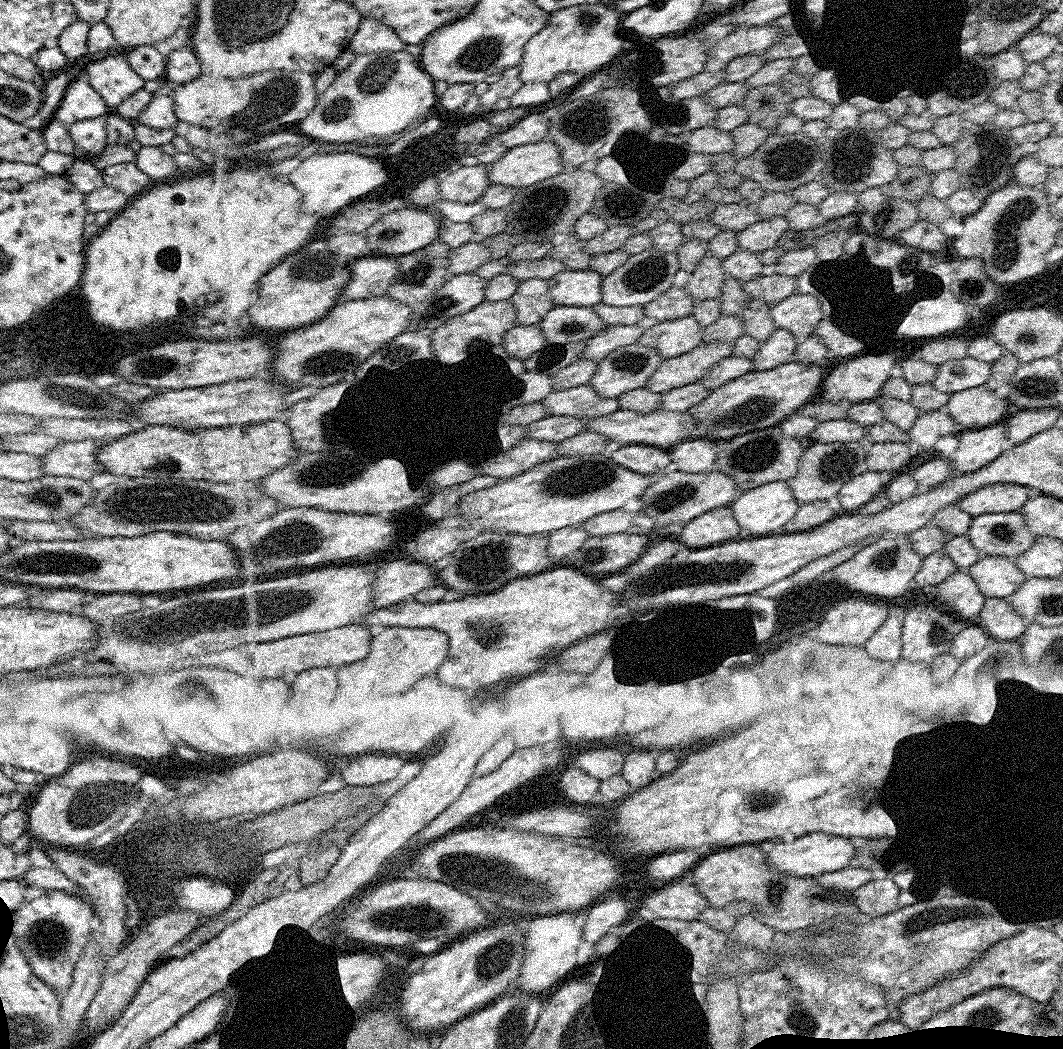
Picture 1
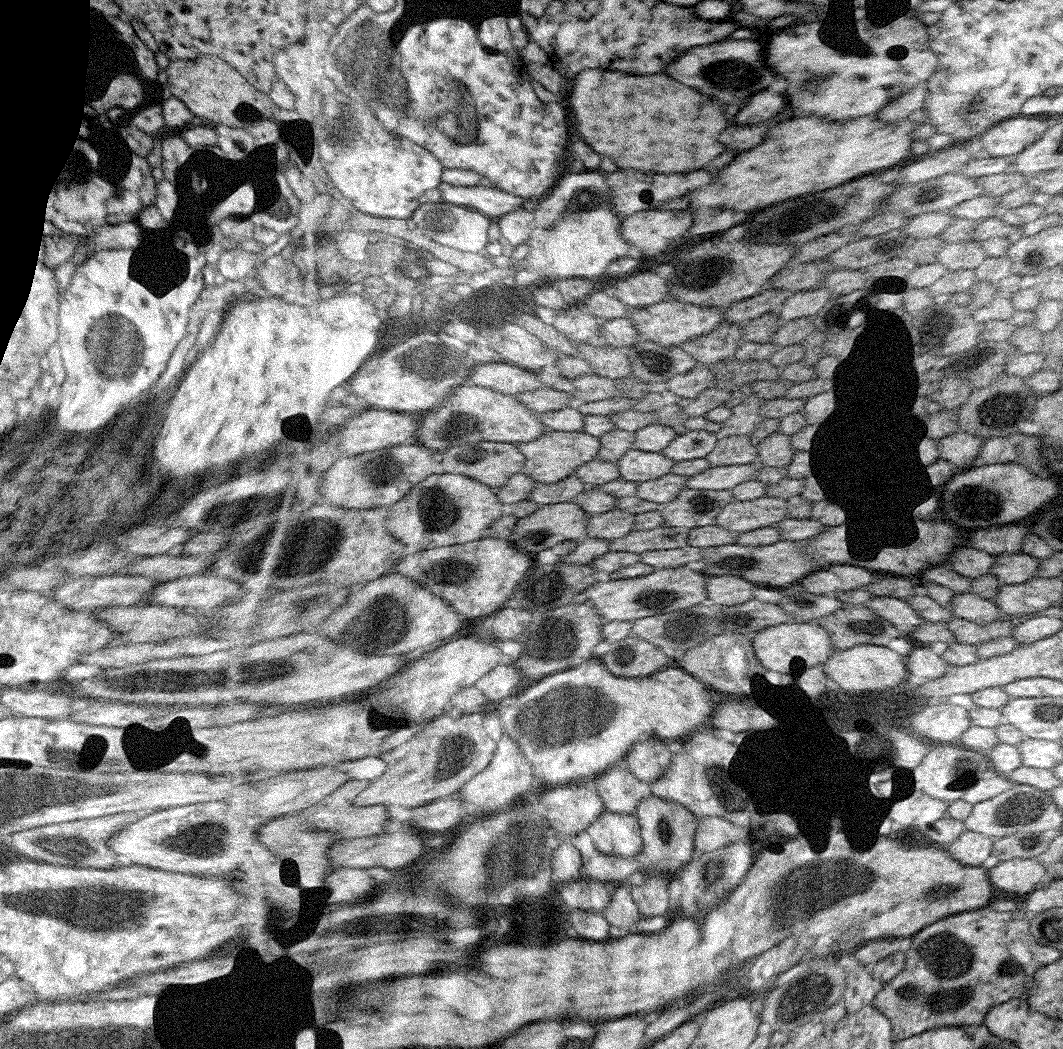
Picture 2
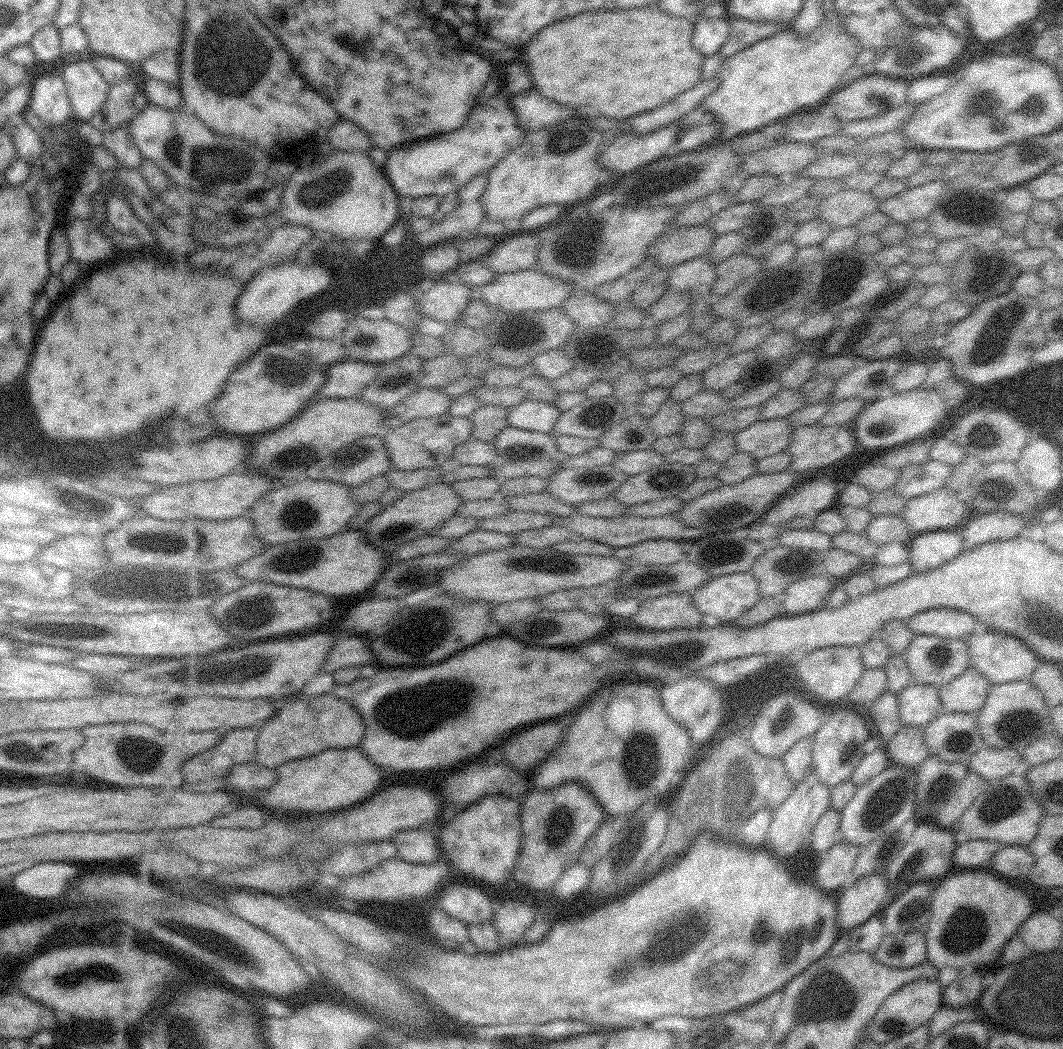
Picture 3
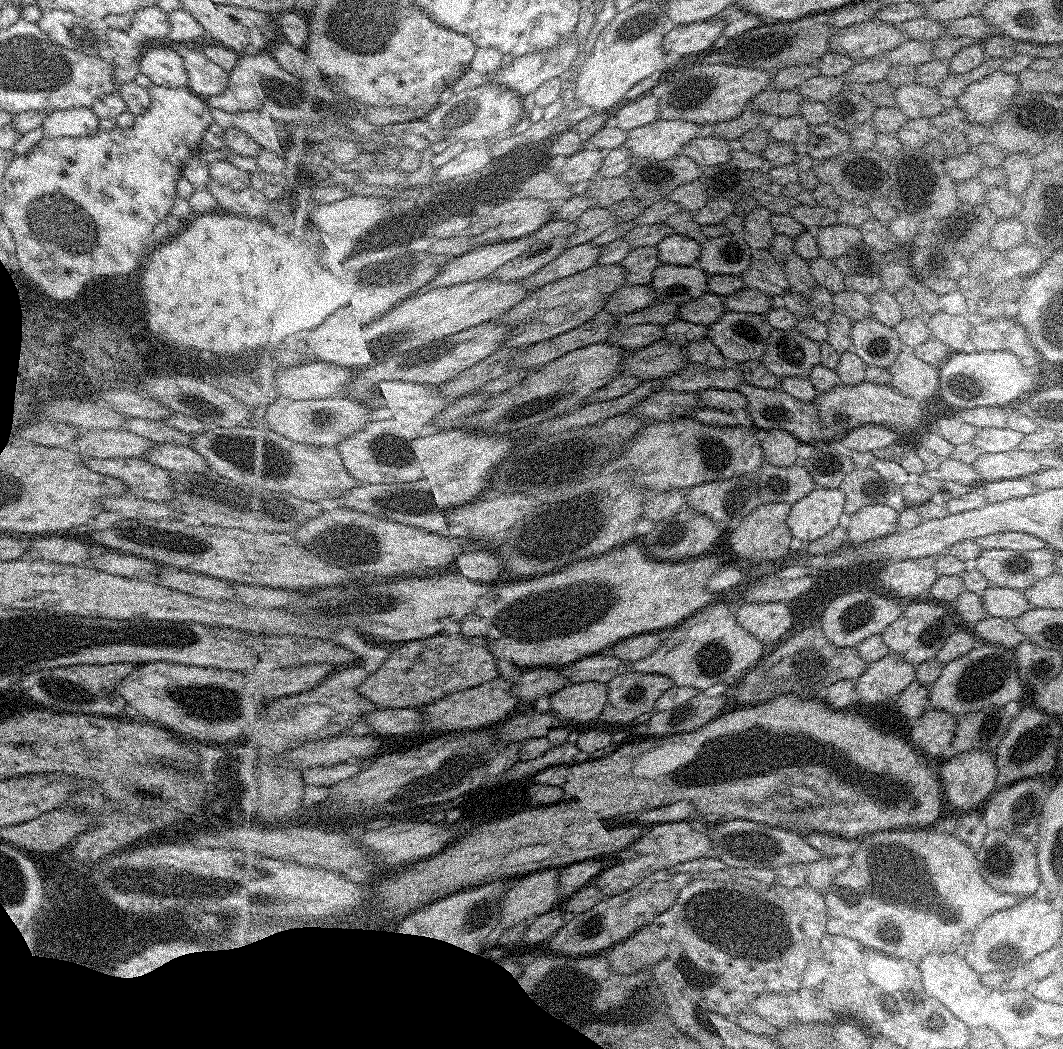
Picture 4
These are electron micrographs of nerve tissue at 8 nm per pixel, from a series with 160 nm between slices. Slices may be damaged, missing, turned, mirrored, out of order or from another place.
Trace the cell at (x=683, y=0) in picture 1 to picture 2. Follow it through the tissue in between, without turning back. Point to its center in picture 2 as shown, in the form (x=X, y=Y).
(x=650, y=232)

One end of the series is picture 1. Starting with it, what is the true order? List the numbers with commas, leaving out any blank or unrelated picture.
1, 3, 4, 2

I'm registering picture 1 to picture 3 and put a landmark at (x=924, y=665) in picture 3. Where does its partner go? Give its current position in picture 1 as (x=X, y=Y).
(x=1002, y=539)

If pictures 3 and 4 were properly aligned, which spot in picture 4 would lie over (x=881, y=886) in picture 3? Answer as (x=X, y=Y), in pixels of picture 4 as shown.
(x=979, y=780)

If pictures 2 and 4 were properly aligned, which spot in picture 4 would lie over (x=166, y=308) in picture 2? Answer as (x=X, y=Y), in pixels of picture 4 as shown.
(x=123, y=201)

